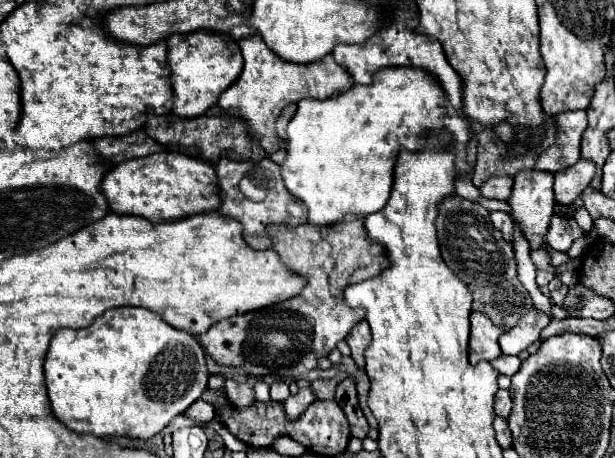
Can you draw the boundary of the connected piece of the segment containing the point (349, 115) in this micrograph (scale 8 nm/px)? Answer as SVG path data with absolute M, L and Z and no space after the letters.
M382 68L380 72L376 72L372 86L354 86L348 92L332 96L328 100L300 100L294 118L286 128L288 146L286 158L280 164L280 172L288 192L302 200L308 208L308 224L320 228L340 222L346 214L368 216L382 210L390 198L394 162L402 146L406 146L408 150L422 150L454 140L458 152L456 166L460 170L466 170L468 164L464 160L464 144L470 138L470 130L446 100L448 98L438 82L418 68Z

